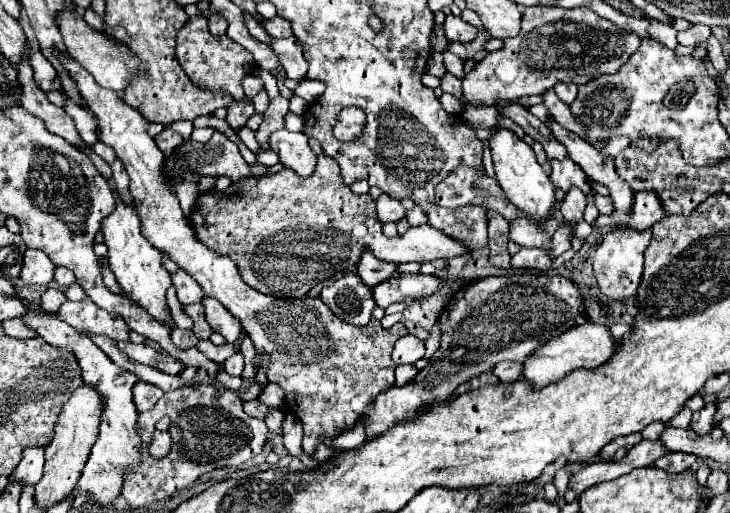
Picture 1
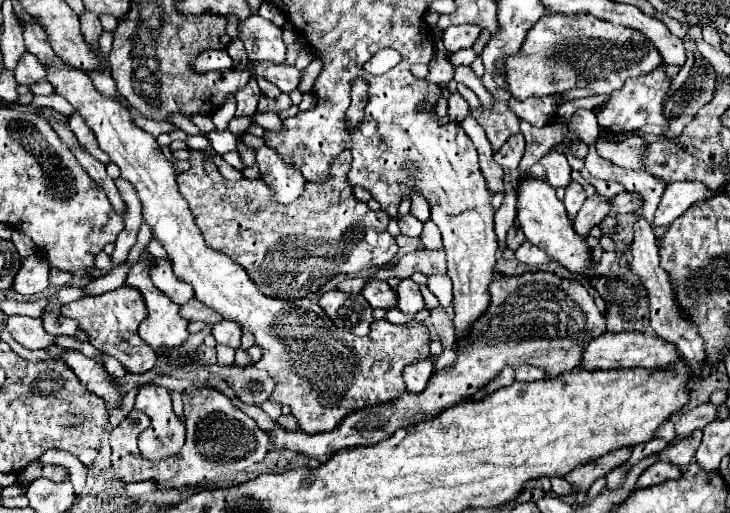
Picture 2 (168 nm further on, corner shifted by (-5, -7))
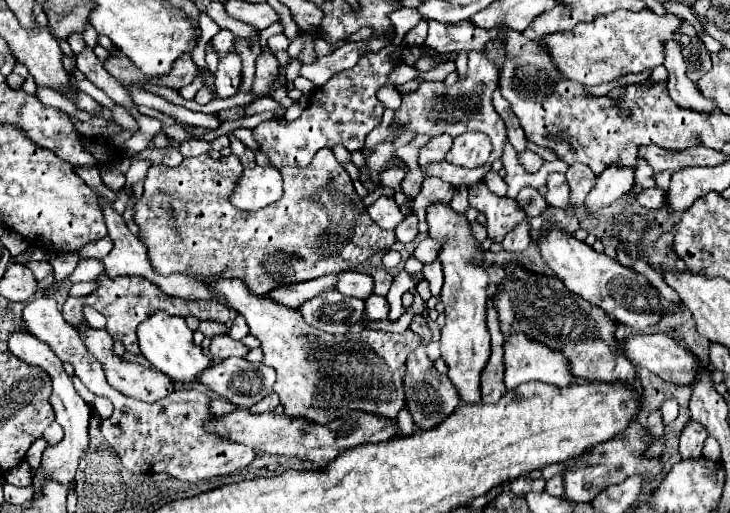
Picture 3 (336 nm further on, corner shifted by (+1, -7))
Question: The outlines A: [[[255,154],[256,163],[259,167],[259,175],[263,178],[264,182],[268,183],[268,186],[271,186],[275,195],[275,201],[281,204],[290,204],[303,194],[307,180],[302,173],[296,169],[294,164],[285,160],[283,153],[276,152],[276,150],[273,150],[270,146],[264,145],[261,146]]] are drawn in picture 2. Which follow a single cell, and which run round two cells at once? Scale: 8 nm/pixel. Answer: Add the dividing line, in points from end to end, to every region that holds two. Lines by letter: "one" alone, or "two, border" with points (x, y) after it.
A: one

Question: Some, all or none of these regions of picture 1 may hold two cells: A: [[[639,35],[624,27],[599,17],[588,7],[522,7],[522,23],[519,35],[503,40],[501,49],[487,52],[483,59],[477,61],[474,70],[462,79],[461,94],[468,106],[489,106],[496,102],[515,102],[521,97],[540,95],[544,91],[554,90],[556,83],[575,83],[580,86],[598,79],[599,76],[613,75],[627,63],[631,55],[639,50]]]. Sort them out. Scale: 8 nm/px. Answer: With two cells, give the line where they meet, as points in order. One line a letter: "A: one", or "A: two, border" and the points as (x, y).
A: one

